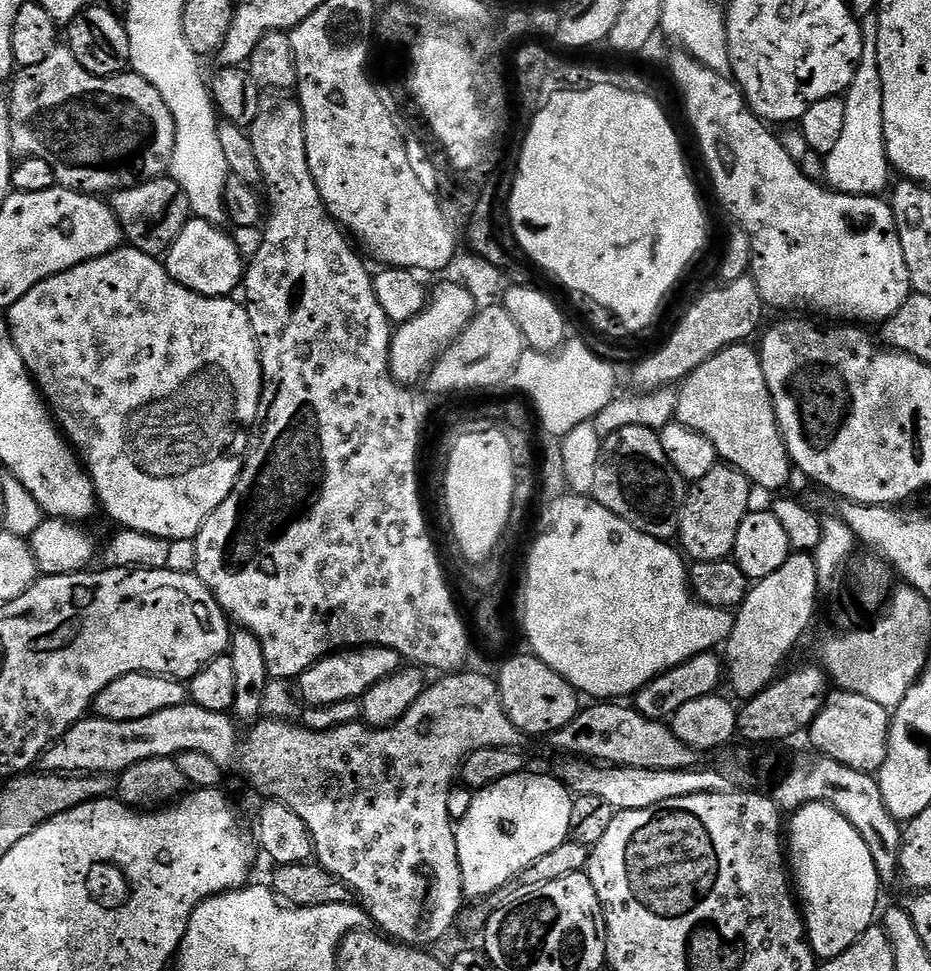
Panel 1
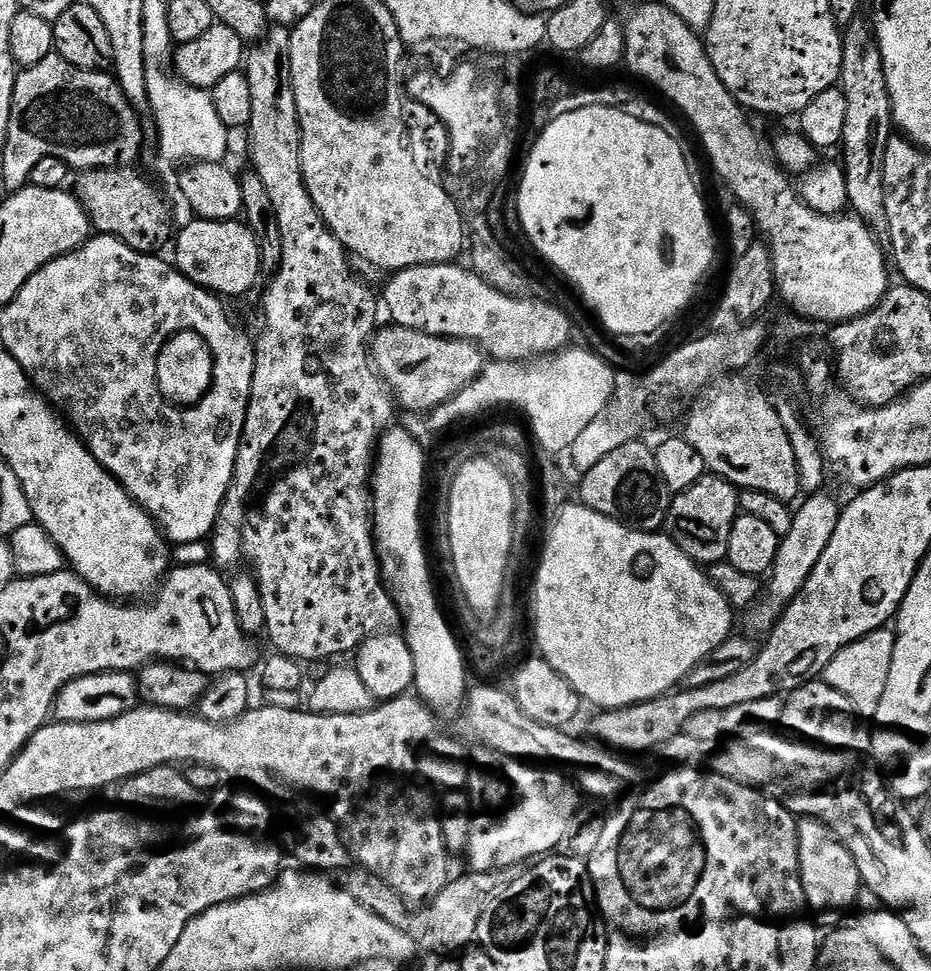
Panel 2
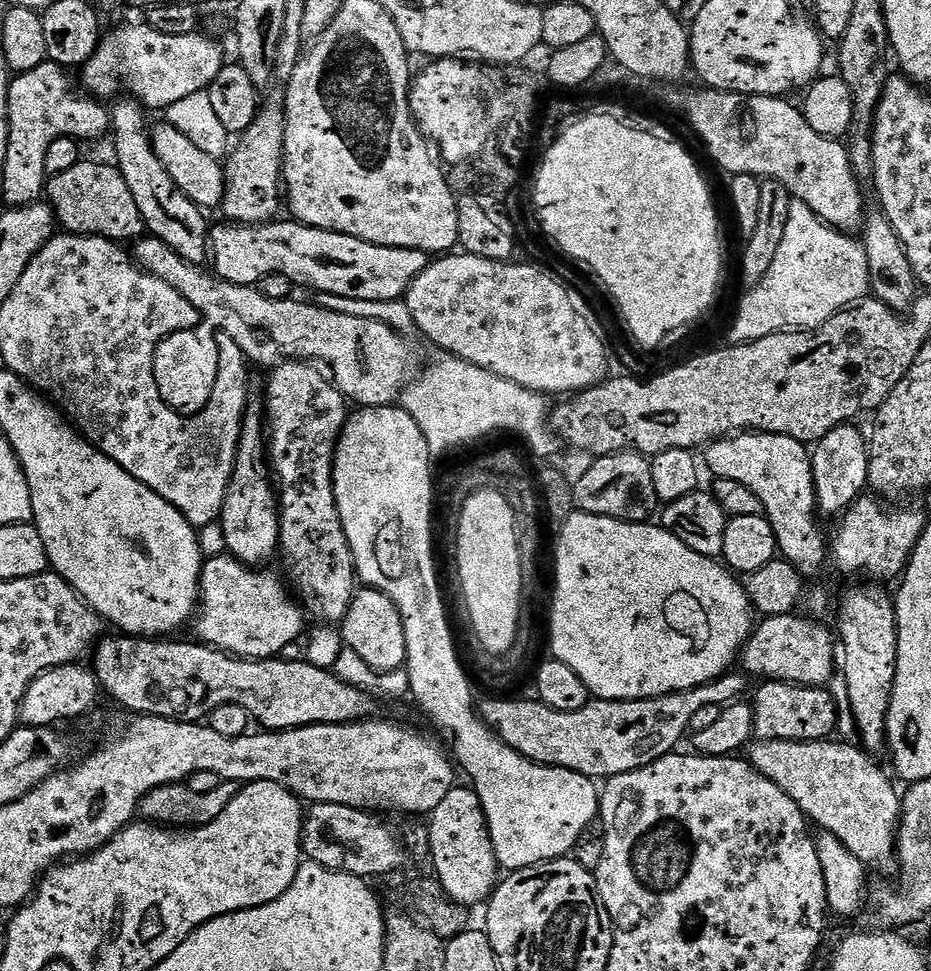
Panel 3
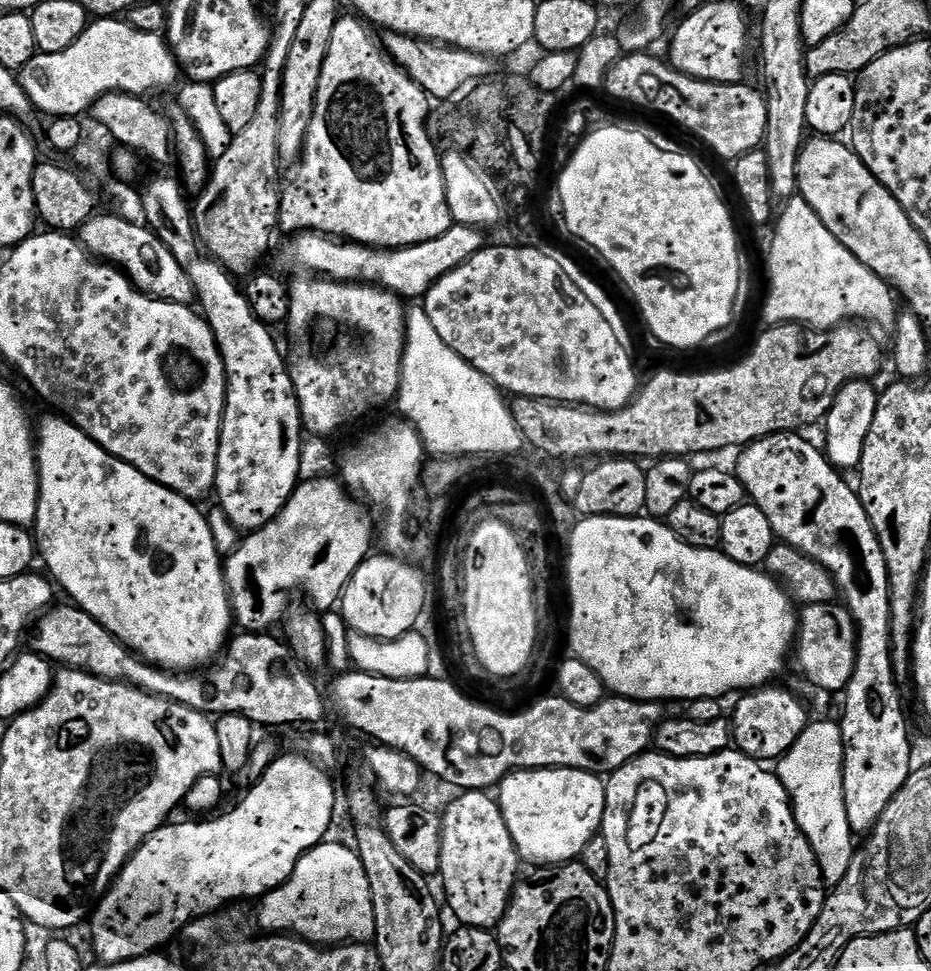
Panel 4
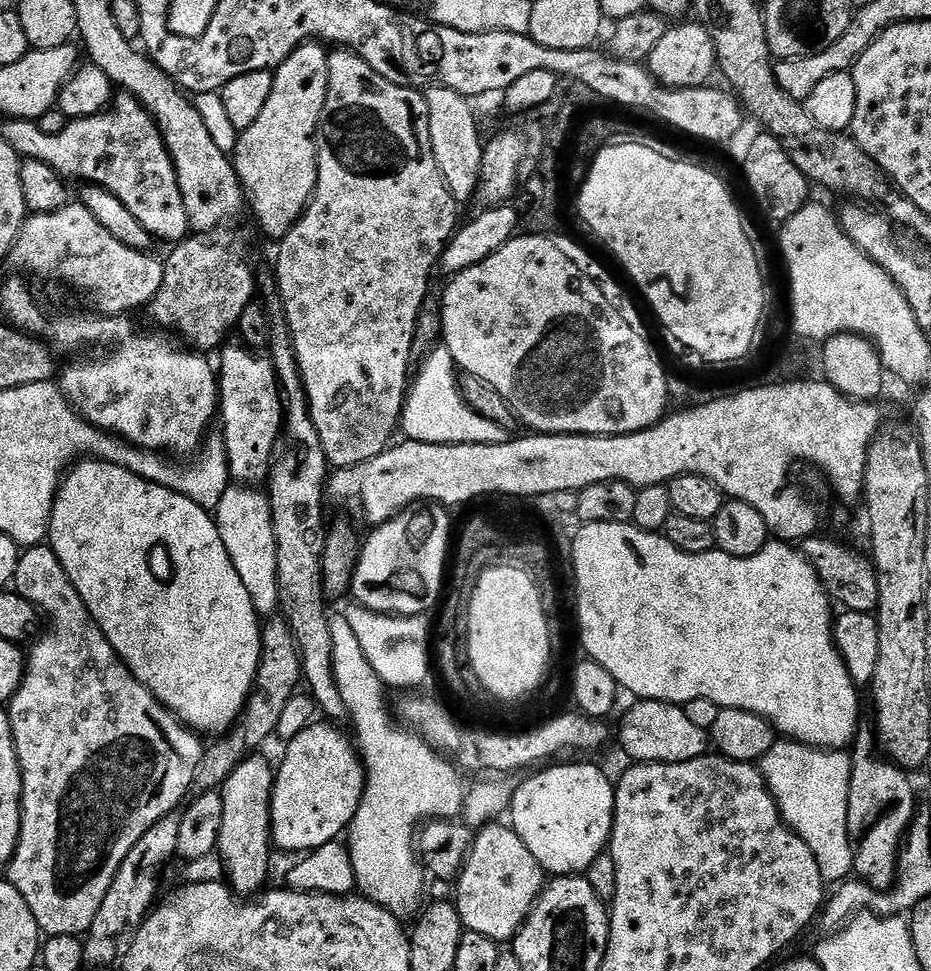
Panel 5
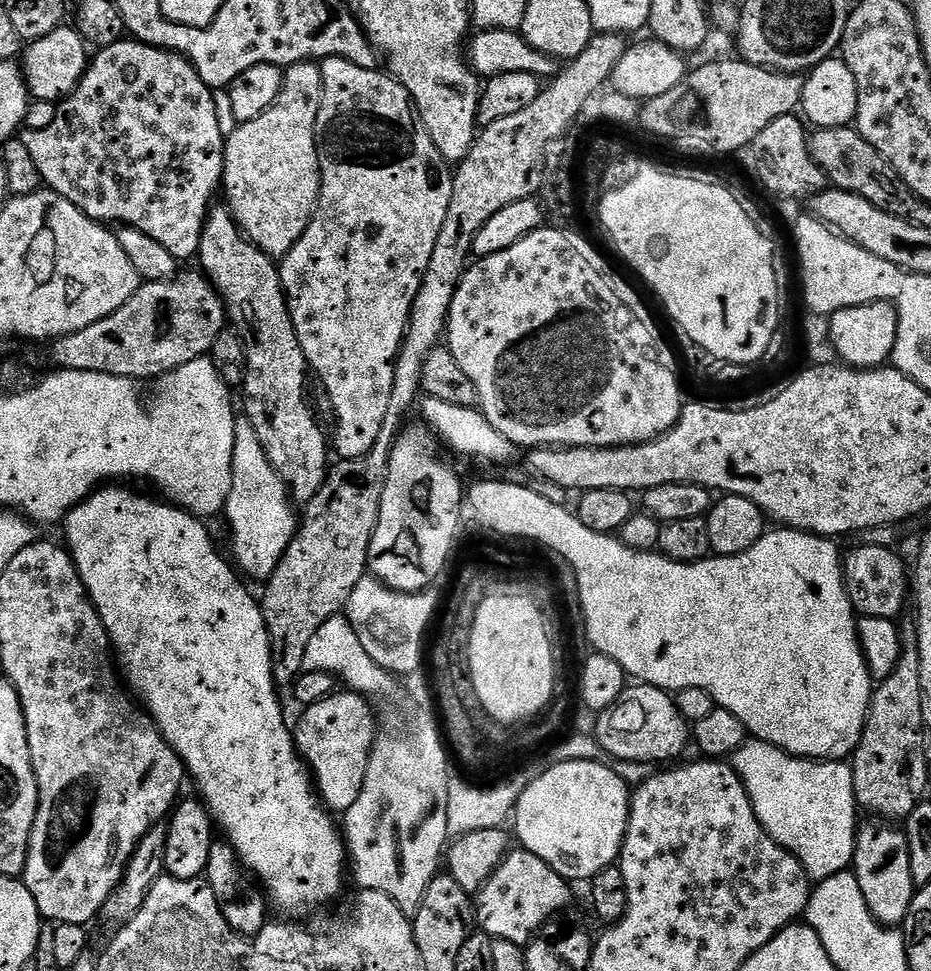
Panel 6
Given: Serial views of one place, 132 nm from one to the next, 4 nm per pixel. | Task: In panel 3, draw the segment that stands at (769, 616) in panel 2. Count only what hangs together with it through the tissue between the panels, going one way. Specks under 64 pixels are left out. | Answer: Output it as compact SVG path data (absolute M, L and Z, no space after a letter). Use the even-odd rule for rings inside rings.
M847 424L840 425L816 442L813 447L812 458L812 473L814 474L816 503L819 511L824 515L836 514L839 515L847 511L849 505L863 495L867 489L869 476L869 457L868 457L868 442L861 432L856 428L857 425Z

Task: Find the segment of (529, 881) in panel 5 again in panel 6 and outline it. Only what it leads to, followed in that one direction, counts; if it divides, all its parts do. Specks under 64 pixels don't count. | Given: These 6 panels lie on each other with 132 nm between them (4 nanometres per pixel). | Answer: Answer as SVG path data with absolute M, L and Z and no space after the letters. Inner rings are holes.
M523 850L509 851L483 888L475 893L474 907L479 931L493 940L527 946L543 929L540 927L571 902L572 892L568 888L571 888L569 881L542 862L542 858Z

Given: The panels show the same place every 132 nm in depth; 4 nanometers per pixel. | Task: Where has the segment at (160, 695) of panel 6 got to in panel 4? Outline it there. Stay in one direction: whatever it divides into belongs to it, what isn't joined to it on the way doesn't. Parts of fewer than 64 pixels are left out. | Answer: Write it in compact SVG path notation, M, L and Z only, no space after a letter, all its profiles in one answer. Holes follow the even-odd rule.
M60 414L51 415L46 417L41 424L39 421L38 424L36 465L40 467L40 497L34 525L34 539L38 556L41 561L44 559L44 564L48 567L47 575L59 587L61 584L68 591L67 599L75 607L90 614L90 618L94 618L102 626L106 626L106 630L110 630L110 634L114 634L114 638L121 640L134 655L141 656L147 664L153 664L155 668L162 668L173 674L192 674L211 665L225 651L226 645L229 643L230 633L233 631L231 628L234 628L234 617L232 599L228 597L228 583L224 580L222 553L216 549L214 534L210 534L207 515L203 511L200 513L196 509L199 507L182 494L146 478L146 474L134 470L134 466L111 456L107 450L98 446L98 442L90 439L71 420Z

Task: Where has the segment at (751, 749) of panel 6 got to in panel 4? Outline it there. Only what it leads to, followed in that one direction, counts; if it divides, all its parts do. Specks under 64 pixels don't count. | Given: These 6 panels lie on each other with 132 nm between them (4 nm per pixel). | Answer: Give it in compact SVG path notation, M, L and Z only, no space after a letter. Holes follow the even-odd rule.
M835 719L809 723L798 742L775 761L774 771L792 799L796 821L814 850L825 885L840 884L842 878L846 878L846 870L850 870L854 833L850 818L846 818L846 798L842 790L844 739L839 723Z

